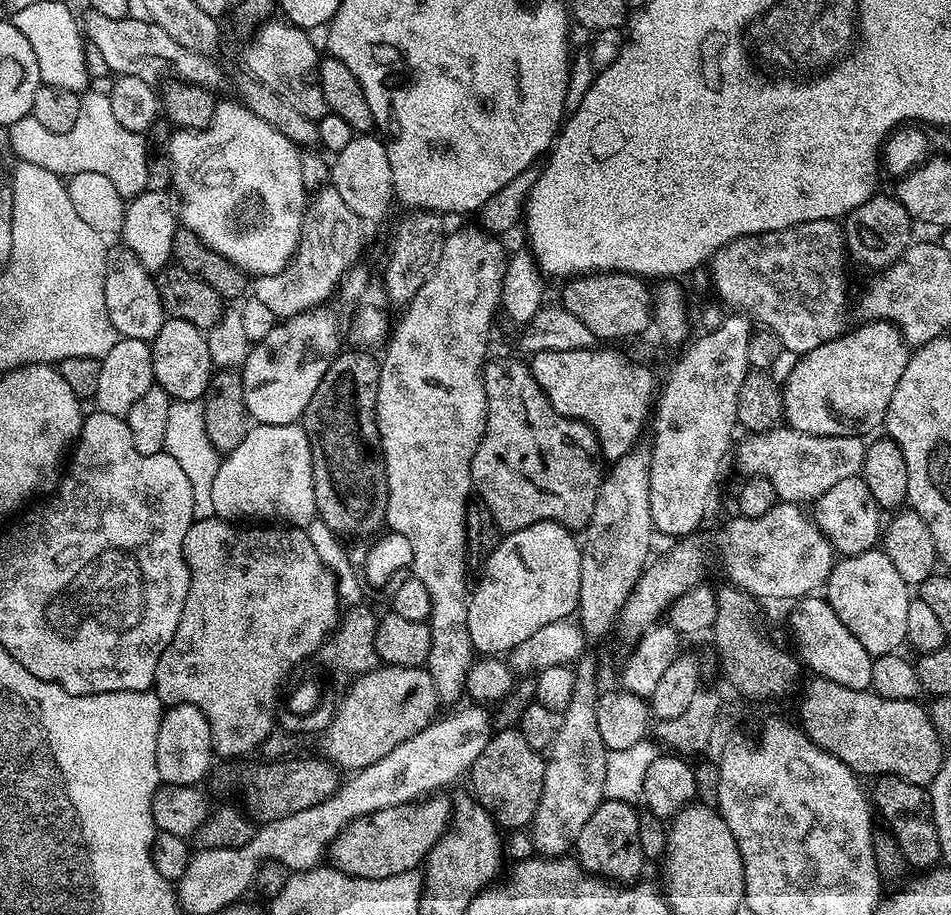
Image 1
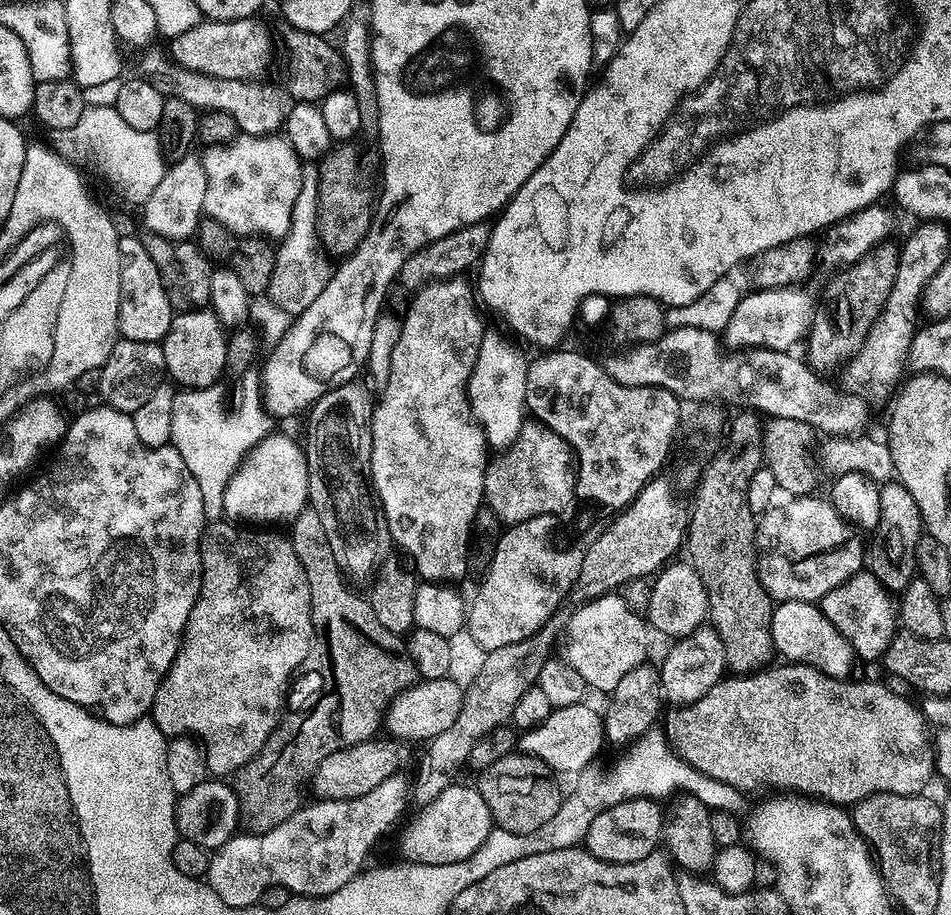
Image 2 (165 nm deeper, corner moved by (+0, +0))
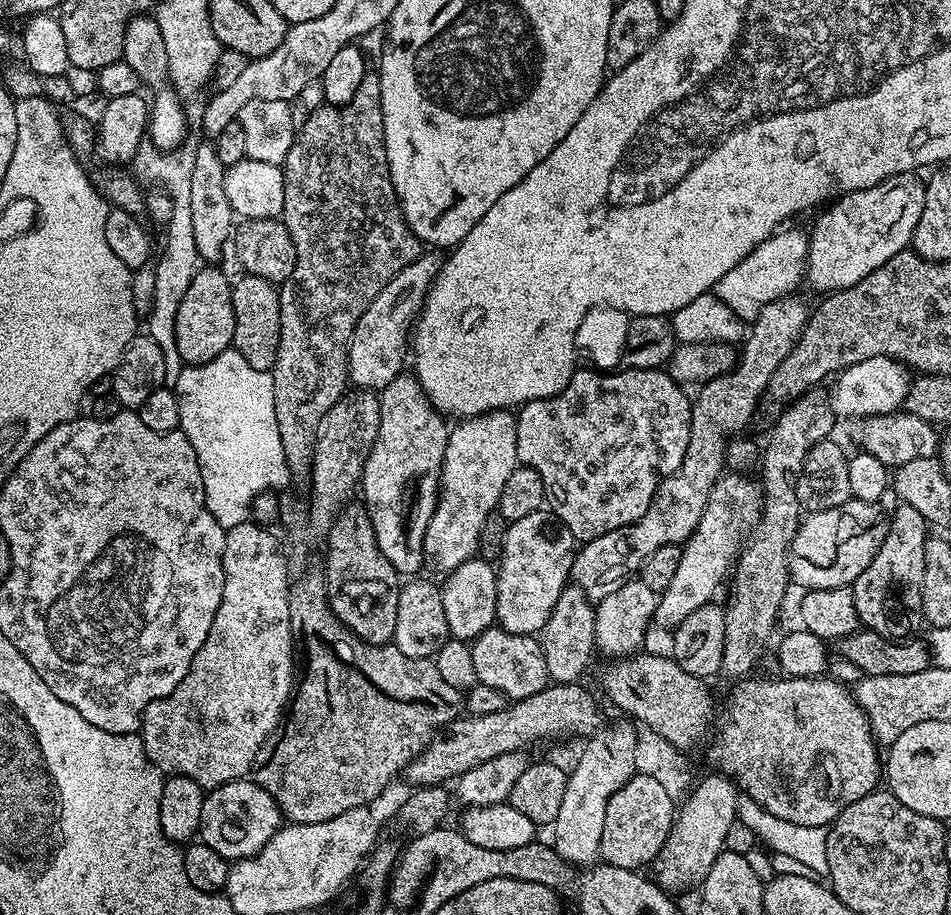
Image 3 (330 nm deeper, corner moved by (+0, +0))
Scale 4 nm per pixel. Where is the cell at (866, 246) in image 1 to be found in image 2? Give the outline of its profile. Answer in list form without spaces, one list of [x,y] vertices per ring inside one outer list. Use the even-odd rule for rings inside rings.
[[[883,242],[873,248],[868,255],[861,257],[858,261],[848,266],[844,271],[835,273],[826,286],[824,294],[815,307],[813,322],[808,330],[806,345],[808,344],[808,356],[806,363],[813,372],[817,374],[829,374],[835,368],[843,366],[847,360],[855,361],[864,348],[866,338],[874,326],[874,322],[884,311],[886,298],[893,288],[897,276],[897,262],[899,260],[899,249],[892,242]]]

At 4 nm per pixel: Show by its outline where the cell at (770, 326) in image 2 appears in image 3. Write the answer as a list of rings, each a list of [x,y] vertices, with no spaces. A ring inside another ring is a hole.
[[[903,172],[866,190],[837,197],[810,230],[805,279],[827,294],[856,285],[910,245],[914,228],[925,206],[925,179],[916,172]]]

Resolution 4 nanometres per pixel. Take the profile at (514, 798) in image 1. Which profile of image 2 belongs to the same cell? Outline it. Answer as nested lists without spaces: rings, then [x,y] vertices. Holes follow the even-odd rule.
[[[511,754],[479,773],[478,787],[486,806],[490,806],[495,827],[510,830],[510,834],[530,834],[538,826],[546,826],[558,810],[562,791],[555,779],[552,769],[533,756]]]

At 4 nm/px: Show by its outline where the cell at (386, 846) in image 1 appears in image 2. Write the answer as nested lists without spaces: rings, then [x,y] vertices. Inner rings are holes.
[[[463,782],[451,784],[434,802],[425,805],[421,809],[422,814],[415,818],[412,826],[405,834],[404,838],[408,842],[407,859],[413,864],[449,864],[450,862],[462,862],[468,860],[470,854],[474,854],[486,842],[486,838],[493,830],[492,815],[490,806],[482,798],[479,787]]]

